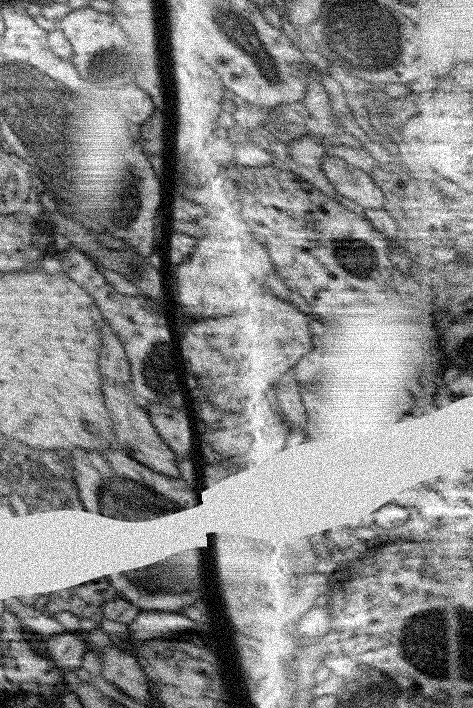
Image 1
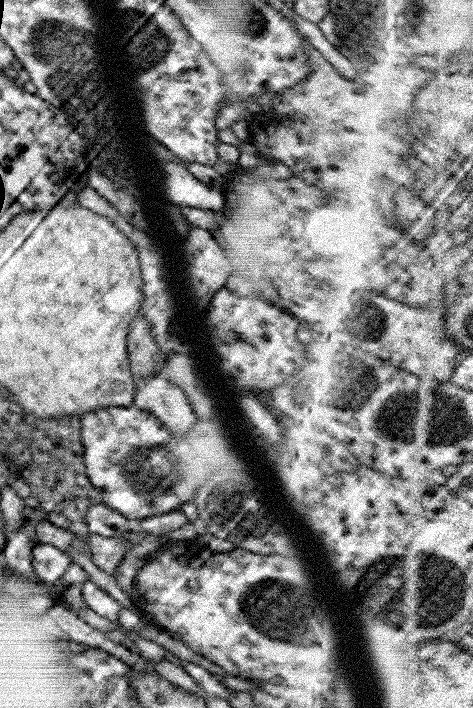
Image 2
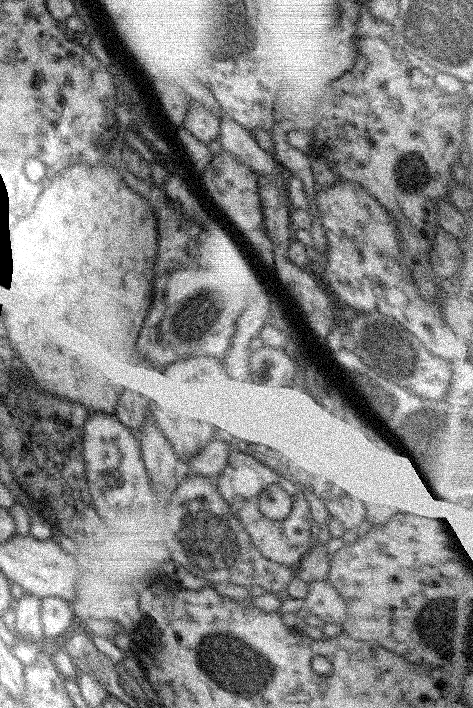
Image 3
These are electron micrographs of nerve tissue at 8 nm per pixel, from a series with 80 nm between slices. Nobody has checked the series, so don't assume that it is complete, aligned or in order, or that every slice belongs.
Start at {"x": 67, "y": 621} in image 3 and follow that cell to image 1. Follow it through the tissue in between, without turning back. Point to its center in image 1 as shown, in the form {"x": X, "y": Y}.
{"x": 66, "y": 648}

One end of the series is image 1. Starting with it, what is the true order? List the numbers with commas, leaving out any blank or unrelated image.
1, 2, 3

